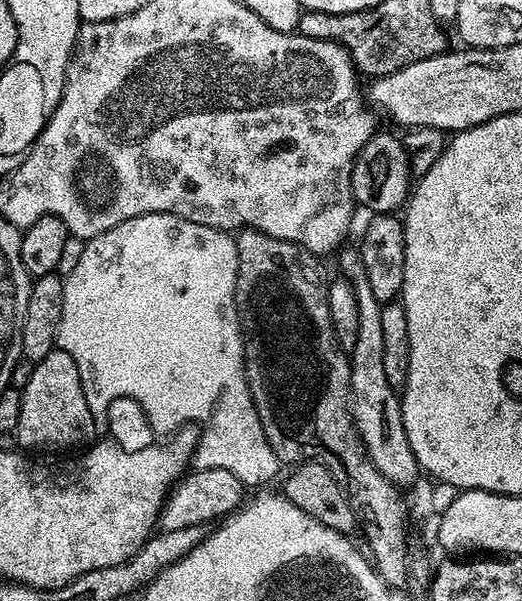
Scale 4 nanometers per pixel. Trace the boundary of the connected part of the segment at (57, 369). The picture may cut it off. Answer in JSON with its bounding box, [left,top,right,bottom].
[17,350,96,452]

